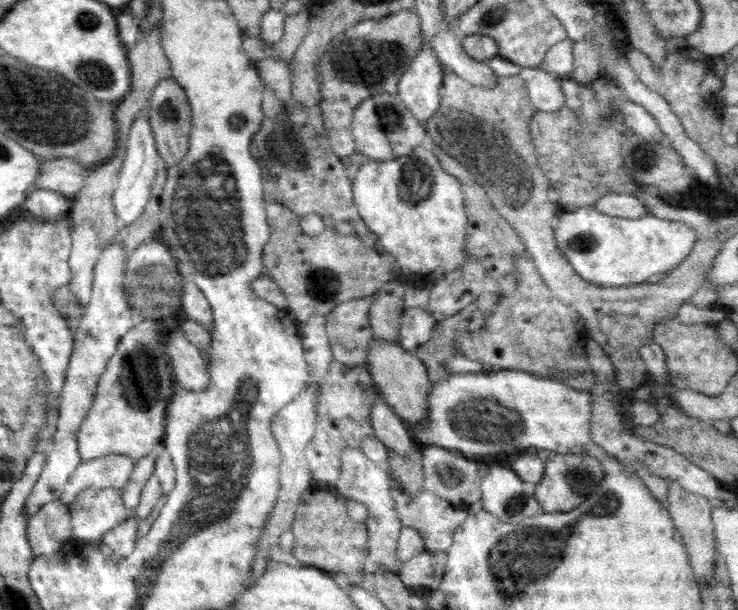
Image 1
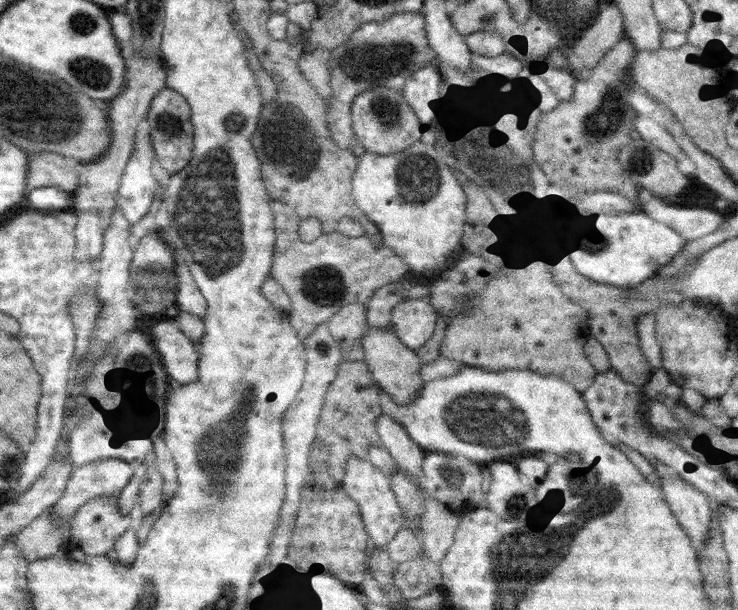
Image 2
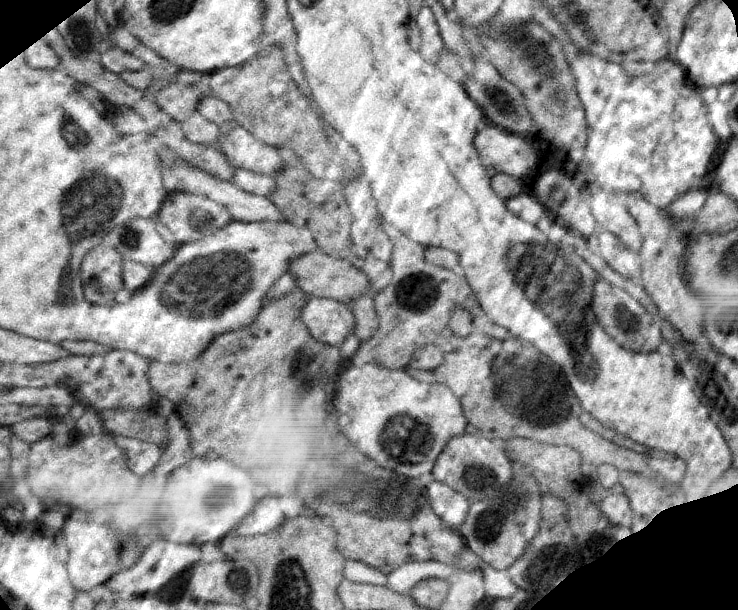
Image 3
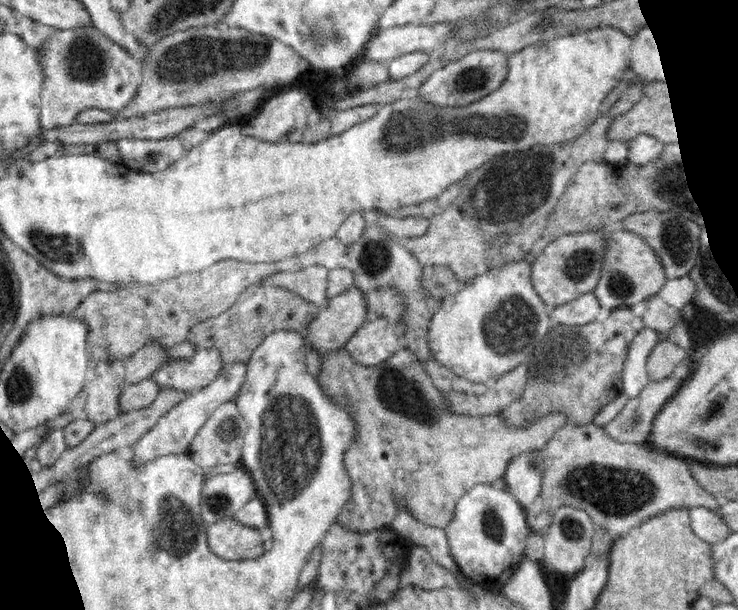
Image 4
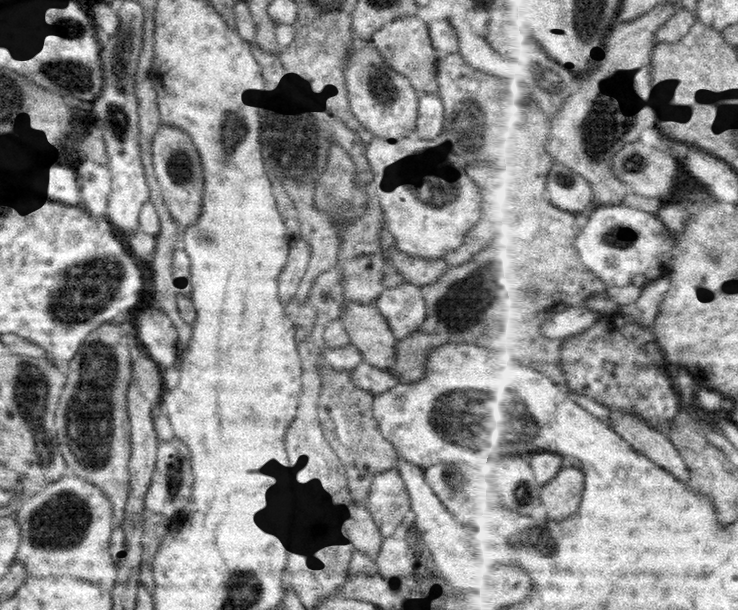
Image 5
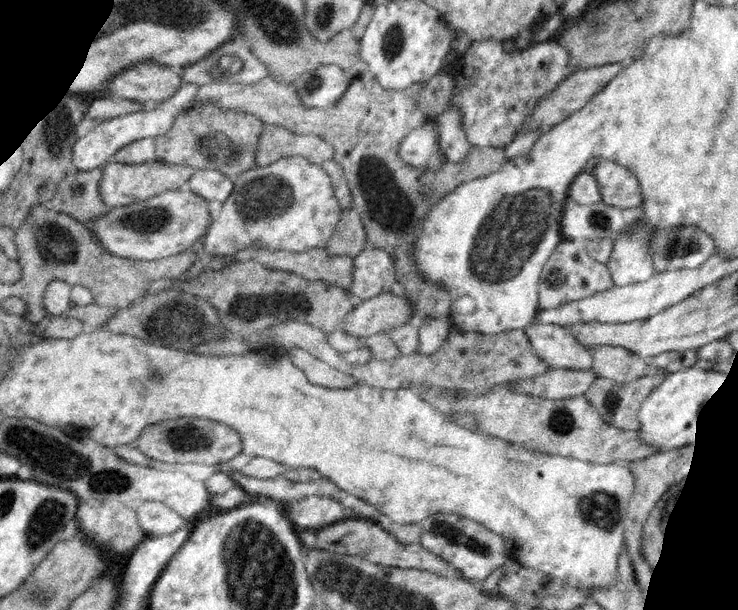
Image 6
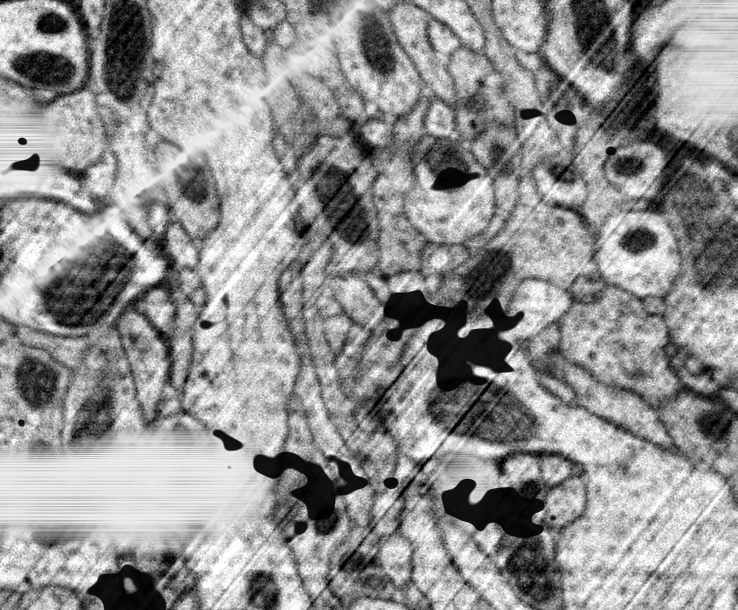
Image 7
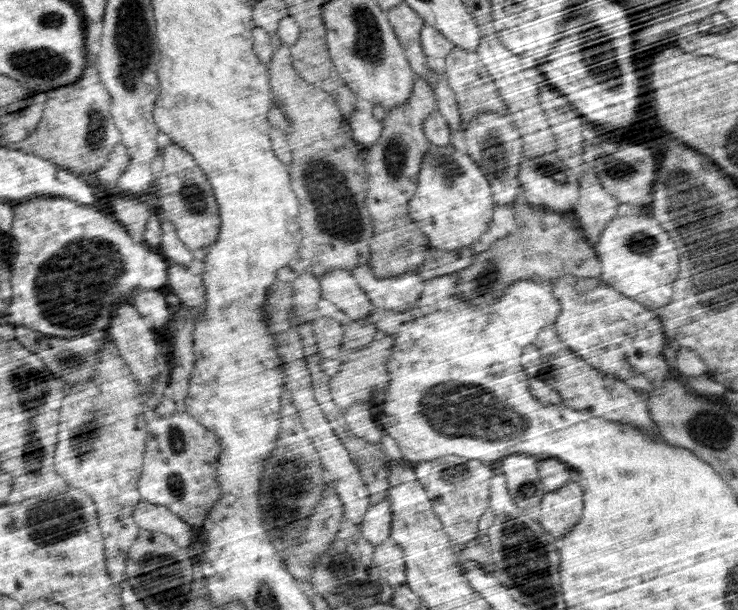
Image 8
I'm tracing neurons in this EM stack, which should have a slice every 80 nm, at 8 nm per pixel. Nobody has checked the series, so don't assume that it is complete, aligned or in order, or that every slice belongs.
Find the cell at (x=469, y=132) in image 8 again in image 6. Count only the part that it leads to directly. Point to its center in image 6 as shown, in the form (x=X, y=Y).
(x=277, y=142)

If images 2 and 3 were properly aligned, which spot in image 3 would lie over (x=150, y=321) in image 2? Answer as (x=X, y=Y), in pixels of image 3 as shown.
(x=534, y=160)

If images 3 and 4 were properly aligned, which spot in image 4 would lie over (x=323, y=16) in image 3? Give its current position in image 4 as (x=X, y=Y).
(x=84, y=238)

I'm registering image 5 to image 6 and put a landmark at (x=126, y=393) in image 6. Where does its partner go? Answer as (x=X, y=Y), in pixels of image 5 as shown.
(x=208, y=109)

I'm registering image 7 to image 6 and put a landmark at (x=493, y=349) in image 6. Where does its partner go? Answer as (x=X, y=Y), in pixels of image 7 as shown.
(x=371, y=434)

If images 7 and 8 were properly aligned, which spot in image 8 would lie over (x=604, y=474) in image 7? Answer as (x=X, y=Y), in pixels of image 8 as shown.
(x=600, y=477)

